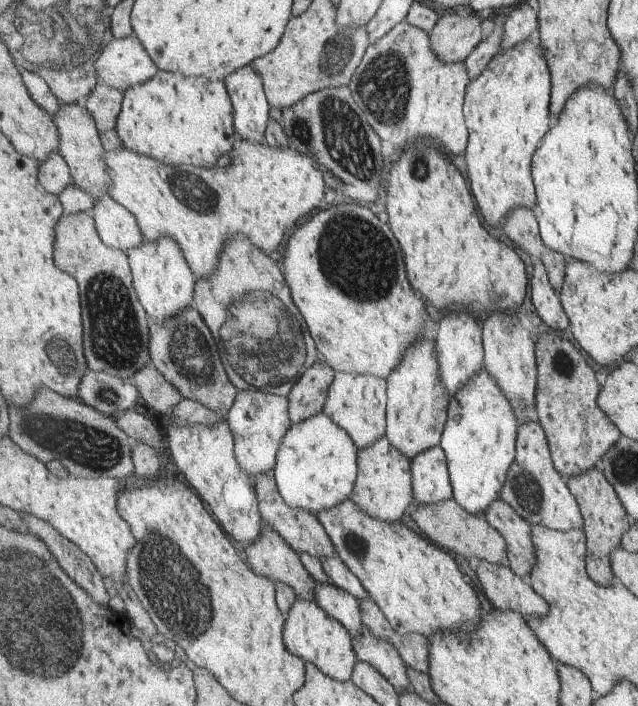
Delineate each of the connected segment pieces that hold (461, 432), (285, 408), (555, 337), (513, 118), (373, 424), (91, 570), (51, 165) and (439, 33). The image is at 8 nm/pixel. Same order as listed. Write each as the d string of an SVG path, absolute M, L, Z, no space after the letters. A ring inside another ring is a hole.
M485 368L483 372L477 374L476 379L469 380L469 384L465 384L465 388L450 399L448 423L444 429L441 446L448 457L454 498L467 512L485 516L489 508L502 498L502 492L509 480L510 469L516 460L519 429L520 424L507 396L501 392L497 382Z
M261 389L238 391L236 402L228 412L228 420L236 436L237 460L252 478L276 466L277 453L284 436L292 426L288 397Z
M555 330L541 333L536 344L539 367L536 419L548 437L557 472L566 480L601 466L607 452L622 436L620 429L601 410L598 397L602 388L597 374L575 345L566 334Z
M524 40L512 49L499 51L487 68L468 83L464 113L470 139L465 150L468 165L468 178L472 184L473 194L477 196L479 208L488 224L505 222L507 216L517 207L536 209L538 198L532 177L532 160L543 138L551 128L551 71L541 42L535 46L531 40Z
M337 372L328 392L324 413L337 421L360 449L386 434L388 427L388 381L378 376Z
M23 513L22 518L29 532L48 544L65 572L68 572L81 588L89 592L95 601L102 606L107 606L111 591L105 586L103 575L88 553L63 536L50 522L29 513Z
M53 151L40 165L41 184L50 192L60 195L72 182L72 172L60 151Z
M457 11L439 17L431 32L437 56L448 63L466 61L483 40L481 21L477 16L461 16Z

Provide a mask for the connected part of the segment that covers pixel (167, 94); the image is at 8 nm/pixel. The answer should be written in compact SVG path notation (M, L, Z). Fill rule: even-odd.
M164 70L124 92L115 129L128 149L173 167L213 168L221 156L230 154L239 139L234 125L234 104L225 80L186 77Z

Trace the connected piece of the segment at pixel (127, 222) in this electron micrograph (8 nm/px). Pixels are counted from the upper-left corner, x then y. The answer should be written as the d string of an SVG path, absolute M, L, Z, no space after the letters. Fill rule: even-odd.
M108 192L99 196L92 214L96 220L96 227L101 240L104 240L106 245L128 252L130 248L145 242L146 236L141 230L137 217L126 206L117 202Z

